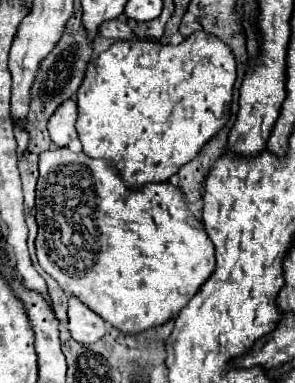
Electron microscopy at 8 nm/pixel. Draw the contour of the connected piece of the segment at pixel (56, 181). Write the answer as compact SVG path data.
M53 148L53 150L47 150L41 154L39 158L39 182L37 182L37 200L35 200L35 220L37 220L37 226L39 226L39 232L37 232L37 240L35 240L35 252L37 252L37 260L39 260L39 266L59 284L59 288L63 292L67 292L69 296L75 296L75 298L69 298L67 306L69 306L69 334L75 342L79 344L93 344L97 342L99 338L103 338L105 330L107 330L107 324L109 322L113 328L121 330L123 334L139 334L143 330L151 330L151 328L157 328L169 320L173 320L179 310L189 302L189 298L201 288L201 284L209 278L209 274L213 274L213 266L215 266L215 254L213 254L213 244L211 240L207 238L201 222L189 212L185 200L183 200L183 192L175 186L171 186L169 182L161 182L161 184L147 184L139 190L127 190L125 182L119 178L119 174L115 170L111 170L111 166L107 166L107 162L103 160L91 160L87 158L83 152L75 154L71 152L69 148Z

